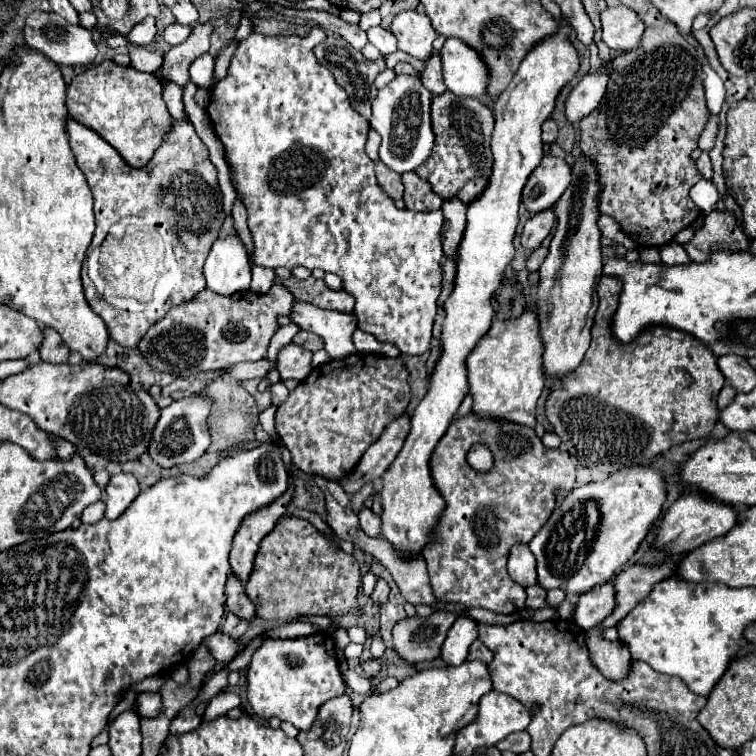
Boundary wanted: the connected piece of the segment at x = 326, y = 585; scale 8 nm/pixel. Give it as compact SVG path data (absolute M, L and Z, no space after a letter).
M281 518L277 526L263 538L261 550L255 558L255 568L245 584L245 592L255 604L257 616L271 620L271 622L287 622L297 620L301 616L361 616L361 608L357 602L357 592L361 586L359 564L351 554L345 554L339 544L319 532L309 520L303 518Z

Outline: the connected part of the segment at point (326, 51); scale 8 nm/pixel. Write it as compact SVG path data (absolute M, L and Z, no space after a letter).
M327 32L325 42L317 44L317 46L313 48L313 52L315 52L317 60L333 72L337 84L347 92L347 96L349 96L349 100L351 100L351 106L369 120L369 118L371 118L371 102L373 102L373 98L377 96L377 88L375 88L373 80L375 80L375 76L377 76L379 72L385 70L385 60L383 60L383 58L379 58L379 60L375 60L375 62L367 60L359 50L351 48L349 42L345 42L341 36L337 36L337 34L333 34L333 32Z

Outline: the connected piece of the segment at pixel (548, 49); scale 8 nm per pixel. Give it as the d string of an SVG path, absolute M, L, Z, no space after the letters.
M561 16L557 34L543 38L521 62L511 84L497 98L495 130L491 138L493 172L485 192L467 206L467 228L457 256L457 278L451 296L445 302L445 320L441 330L441 358L431 374L429 392L419 402L413 418L411 432L397 454L395 462L387 468L381 488L383 504L383 536L401 552L421 552L429 544L429 534L437 524L445 500L433 486L429 472L429 456L445 430L451 424L463 396L467 394L467 366L465 358L475 344L485 336L495 316L491 296L501 286L503 270L513 260L513 236L517 228L517 210L521 204L521 190L529 174L543 158L541 124L555 110L555 100L561 88L579 72L579 54L571 42L573 28Z

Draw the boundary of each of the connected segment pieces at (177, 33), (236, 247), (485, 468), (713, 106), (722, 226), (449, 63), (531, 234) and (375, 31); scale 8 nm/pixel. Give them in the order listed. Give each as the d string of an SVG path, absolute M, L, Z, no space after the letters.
M171 24L171 26L167 26L167 28L161 32L161 38L163 38L169 46L177 46L177 44L185 42L189 34L191 34L191 28L189 28L189 26Z
M237 236L217 240L205 260L203 274L207 280L207 288L221 296L249 290L251 268L241 240Z
M473 444L469 454L467 454L467 462L477 472L489 472L493 468L493 454L491 454L491 450L487 446Z
M709 62L703 64L703 74L705 74L705 96L707 96L707 106L711 114L719 114L721 104L725 100L725 88L723 80L717 76L717 72L709 66Z
M711 210L705 214L703 226L683 248L693 262L705 262L713 250L747 250L749 240L731 212Z
M449 38L441 48L441 60L447 90L477 100L487 98L489 66L481 62L481 56L477 56L471 46L465 46L459 38Z
M555 206L549 210L543 210L543 214L533 214L523 228L523 236L521 236L521 244L529 250L535 250L541 246L541 242L545 240L545 236L551 232L555 222Z
M373 26L367 30L367 36L369 36L369 42L375 44L383 52L383 56L397 52L397 40L391 30L385 30L381 26Z

